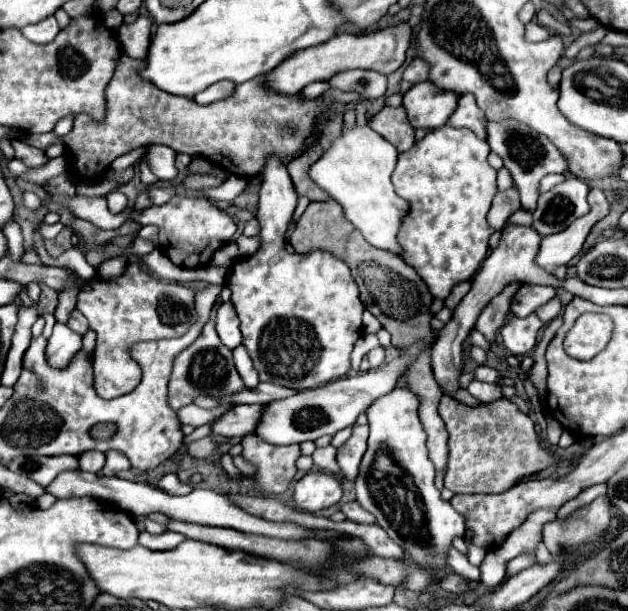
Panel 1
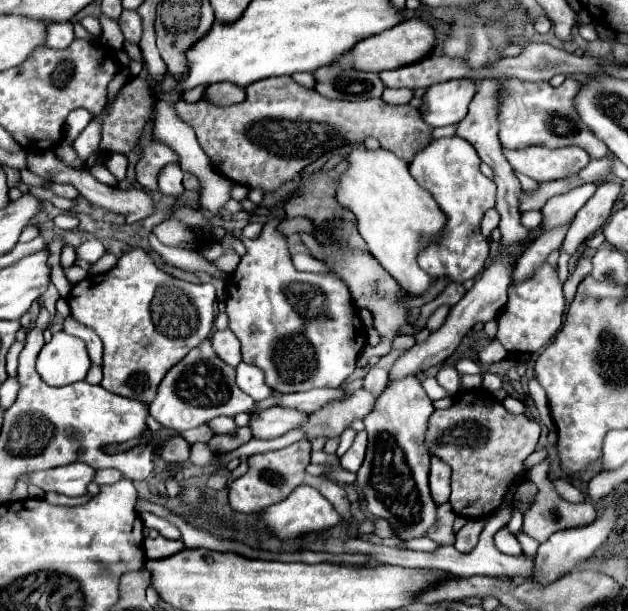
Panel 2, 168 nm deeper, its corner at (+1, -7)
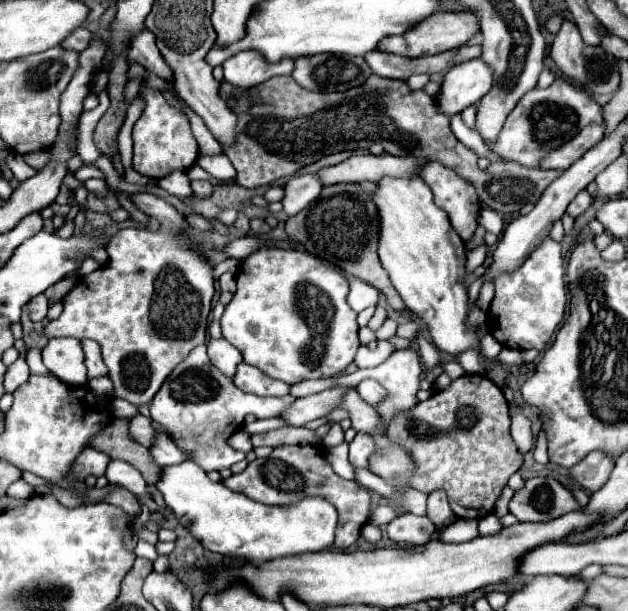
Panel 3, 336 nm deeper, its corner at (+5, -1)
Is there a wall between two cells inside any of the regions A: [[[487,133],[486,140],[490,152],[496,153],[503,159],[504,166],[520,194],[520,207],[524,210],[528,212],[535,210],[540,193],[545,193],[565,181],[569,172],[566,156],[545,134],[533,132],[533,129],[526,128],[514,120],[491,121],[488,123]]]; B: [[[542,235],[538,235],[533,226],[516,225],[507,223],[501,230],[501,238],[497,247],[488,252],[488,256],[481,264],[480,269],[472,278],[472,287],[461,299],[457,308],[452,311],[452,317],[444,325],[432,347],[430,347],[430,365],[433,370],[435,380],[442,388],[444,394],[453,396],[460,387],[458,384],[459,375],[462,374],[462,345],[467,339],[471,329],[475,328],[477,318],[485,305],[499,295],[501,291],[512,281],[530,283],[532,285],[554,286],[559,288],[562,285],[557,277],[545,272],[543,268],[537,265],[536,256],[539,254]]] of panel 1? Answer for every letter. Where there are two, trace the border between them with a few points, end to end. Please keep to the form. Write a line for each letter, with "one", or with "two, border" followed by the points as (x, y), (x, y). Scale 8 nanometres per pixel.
A: two, border (566, 175), (564, 173), (547, 174), (539, 182), (538, 190), (540, 192)
B: one

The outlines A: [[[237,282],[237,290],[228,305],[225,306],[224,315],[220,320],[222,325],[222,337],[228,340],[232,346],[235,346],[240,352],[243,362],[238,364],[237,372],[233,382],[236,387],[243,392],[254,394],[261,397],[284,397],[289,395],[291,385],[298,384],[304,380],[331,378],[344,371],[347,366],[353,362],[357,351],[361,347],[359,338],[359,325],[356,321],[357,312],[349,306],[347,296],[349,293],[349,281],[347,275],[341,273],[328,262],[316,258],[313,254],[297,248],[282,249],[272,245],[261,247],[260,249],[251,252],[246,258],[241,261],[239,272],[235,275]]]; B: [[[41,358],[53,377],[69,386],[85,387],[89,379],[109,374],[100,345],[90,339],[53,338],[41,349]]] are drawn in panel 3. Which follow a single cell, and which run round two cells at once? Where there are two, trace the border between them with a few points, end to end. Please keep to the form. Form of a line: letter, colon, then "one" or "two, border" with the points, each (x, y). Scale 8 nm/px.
A: two, border (243, 362), (254, 365), (268, 376), (290, 385)
B: two, border (81, 341), (84, 356), (83, 364), (89, 378)

